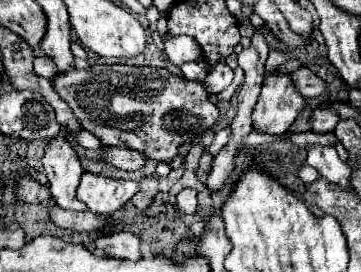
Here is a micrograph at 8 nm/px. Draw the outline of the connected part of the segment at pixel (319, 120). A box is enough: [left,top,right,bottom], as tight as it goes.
[309,108,341,134]

